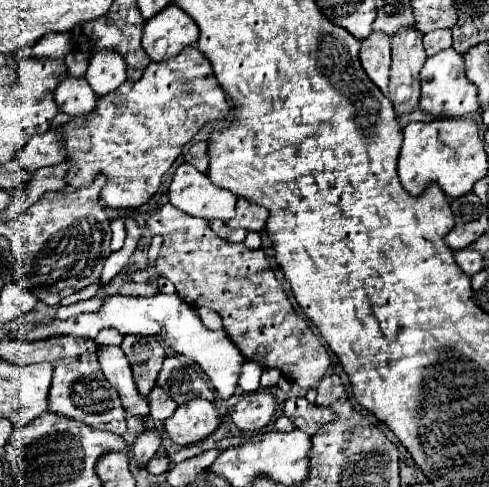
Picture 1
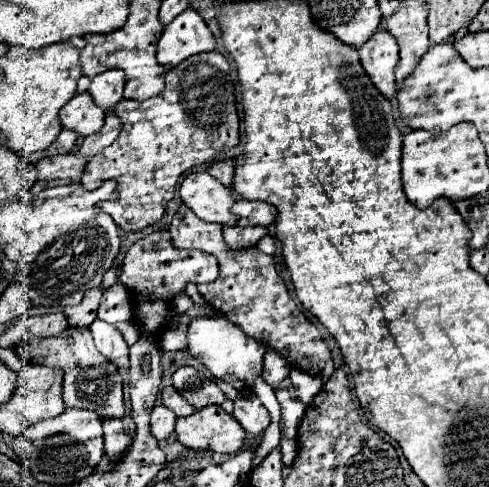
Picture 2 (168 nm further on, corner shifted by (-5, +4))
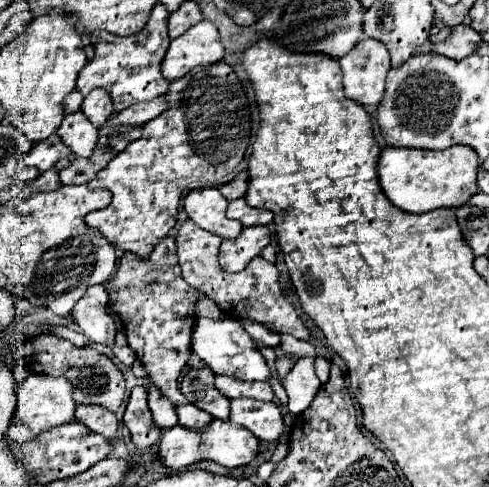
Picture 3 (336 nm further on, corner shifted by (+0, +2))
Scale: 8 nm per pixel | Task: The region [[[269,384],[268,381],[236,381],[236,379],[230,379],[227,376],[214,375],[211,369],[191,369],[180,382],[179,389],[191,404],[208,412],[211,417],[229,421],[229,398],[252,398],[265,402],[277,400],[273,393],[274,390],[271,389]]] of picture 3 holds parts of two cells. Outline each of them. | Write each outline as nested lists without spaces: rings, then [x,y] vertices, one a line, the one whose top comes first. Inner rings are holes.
[[[191,369],[185,374],[185,378],[180,382],[179,389],[185,398],[197,408],[208,412],[211,417],[219,420],[229,421],[230,400],[223,396],[214,385],[214,372],[211,369]]]
[[[214,375],[215,388],[226,398],[252,398],[271,402],[277,400],[268,381],[236,381],[230,377]]]

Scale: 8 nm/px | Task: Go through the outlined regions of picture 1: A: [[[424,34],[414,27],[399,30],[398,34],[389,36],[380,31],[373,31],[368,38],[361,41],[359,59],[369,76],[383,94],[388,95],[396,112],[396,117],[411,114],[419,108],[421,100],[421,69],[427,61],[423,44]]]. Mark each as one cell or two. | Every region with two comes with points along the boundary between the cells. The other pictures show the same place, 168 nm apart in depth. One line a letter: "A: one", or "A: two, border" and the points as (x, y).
A: two, border (390, 36), (389, 65), (388, 94)

